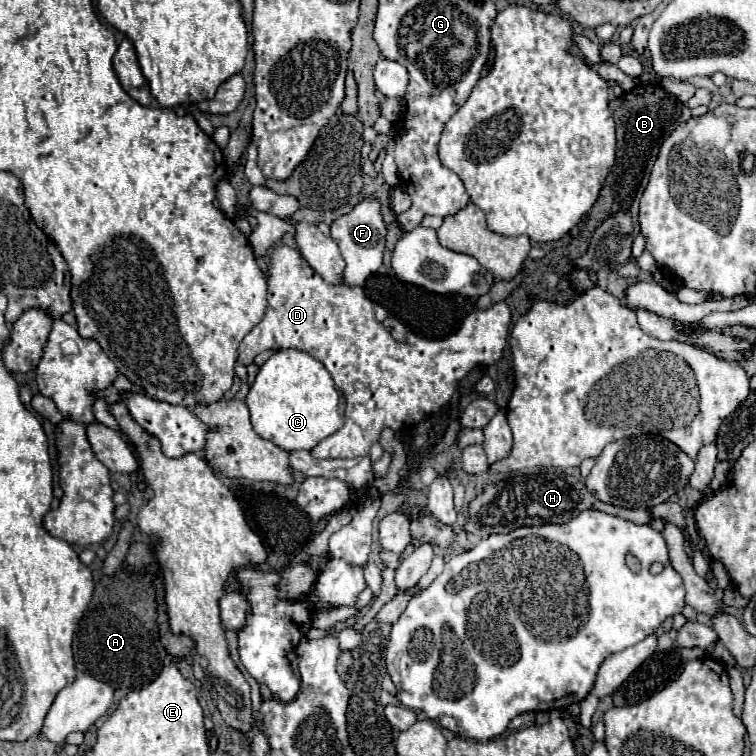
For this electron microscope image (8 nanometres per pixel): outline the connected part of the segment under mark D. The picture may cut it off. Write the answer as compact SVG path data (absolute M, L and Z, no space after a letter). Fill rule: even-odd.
M278 246L268 262L268 308L264 318L246 334L238 348L238 362L248 366L264 350L288 350L296 348L308 352L320 360L330 372L336 388L346 400L344 426L312 448L316 458L356 458L370 452L370 446L380 438L384 426L392 430L404 428L404 424L416 424L436 412L440 412L452 398L458 382L474 366L492 366L500 362L510 328L510 310L504 302L490 306L488 310L476 310L468 314L460 328L440 340L428 340L416 334L408 334L404 342L396 342L390 332L374 320L374 304L366 298L362 288L348 288L344 284L328 284L318 272L314 272L296 248Z

